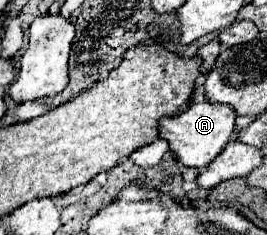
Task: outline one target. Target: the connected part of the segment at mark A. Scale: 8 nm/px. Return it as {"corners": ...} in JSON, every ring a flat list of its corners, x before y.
{"corners":[[198,102,190,104,184,112,158,120,158,136,170,144,170,152,184,164,194,168,208,166,228,144,234,130,236,112,226,104]]}

